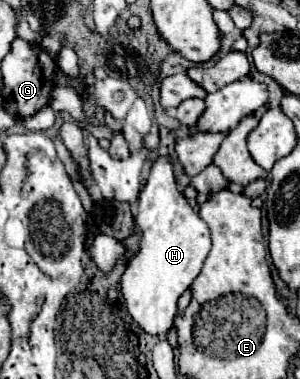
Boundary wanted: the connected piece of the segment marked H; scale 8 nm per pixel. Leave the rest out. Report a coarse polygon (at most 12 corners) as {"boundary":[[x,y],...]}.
{"boundary":[[152,161],[142,243],[122,297],[146,333],[174,325],[210,251],[208,225]]}

